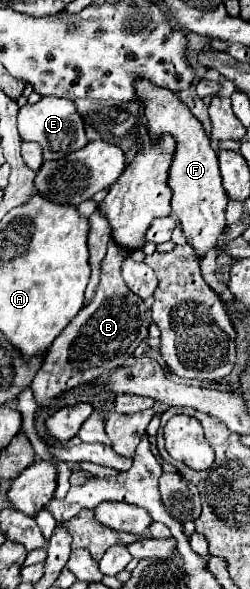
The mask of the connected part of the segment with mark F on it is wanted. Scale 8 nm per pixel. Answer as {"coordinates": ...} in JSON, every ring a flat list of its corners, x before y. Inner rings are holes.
{"coordinates":[[140,79,136,83,136,89,142,103,142,113,148,123,148,133,154,139,160,139,162,135,172,135,176,141,176,151,168,171,168,187,172,189,172,211,182,223,184,237,194,247,196,255,202,255,208,249,216,249,218,235,226,227,224,209,228,203,228,195,222,187,218,157,216,151,210,147,210,137,206,135,202,123,172,91,166,91,164,87,154,87,154,83,146,83,146,79]]}

